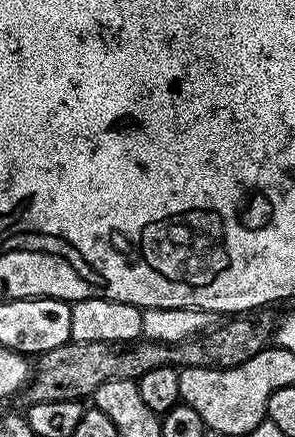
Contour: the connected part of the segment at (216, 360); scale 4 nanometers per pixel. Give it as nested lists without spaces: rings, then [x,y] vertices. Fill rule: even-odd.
[[[259,310],[254,314],[236,315],[234,318],[228,319],[231,320],[228,324],[216,323],[206,332],[199,333],[197,338],[188,338],[176,344],[162,344],[142,338],[129,342],[77,342],[71,340],[53,350],[42,353],[34,361],[31,379],[25,389],[26,403],[61,402],[62,400],[86,401],[88,398],[94,397],[97,386],[102,386],[104,382],[113,382],[114,380],[138,382],[145,374],[149,374],[149,370],[158,370],[161,366],[170,366],[170,368],[180,370],[184,368],[236,368],[249,362],[249,358],[253,358],[272,343],[277,320],[276,317],[271,317],[267,312],[270,311]]]

